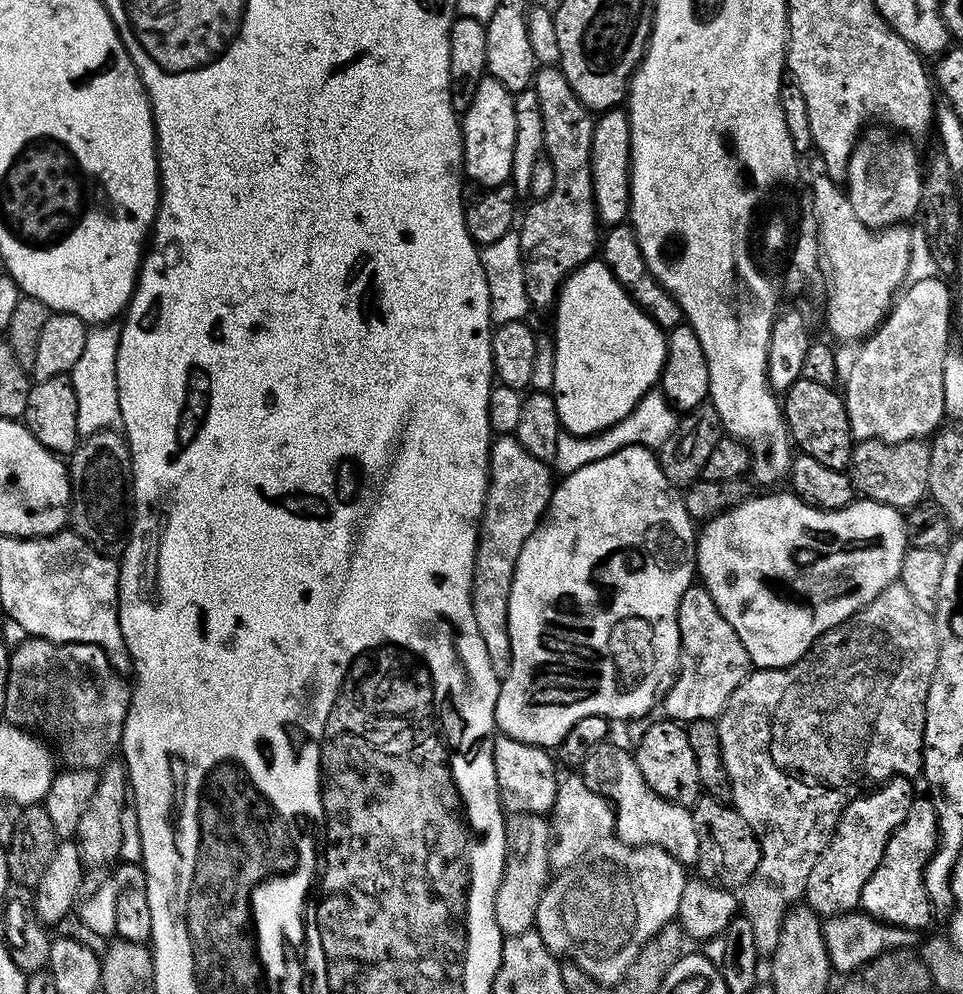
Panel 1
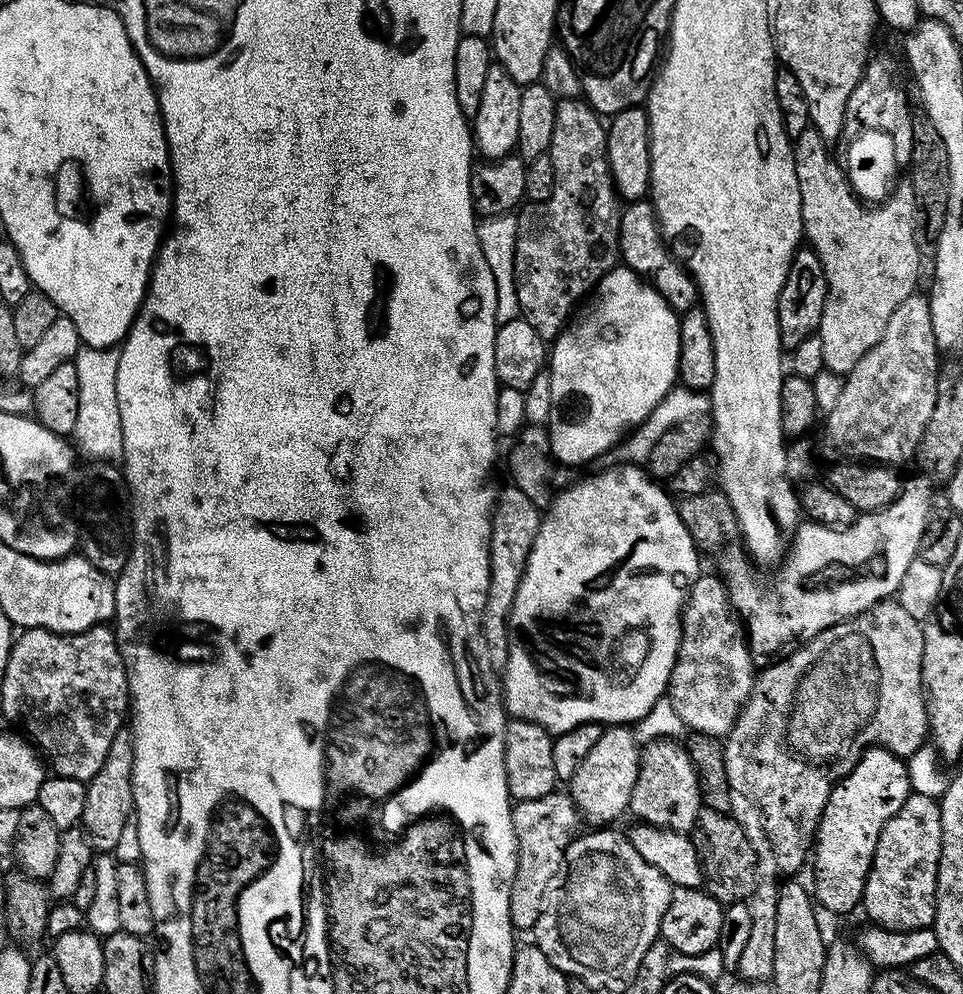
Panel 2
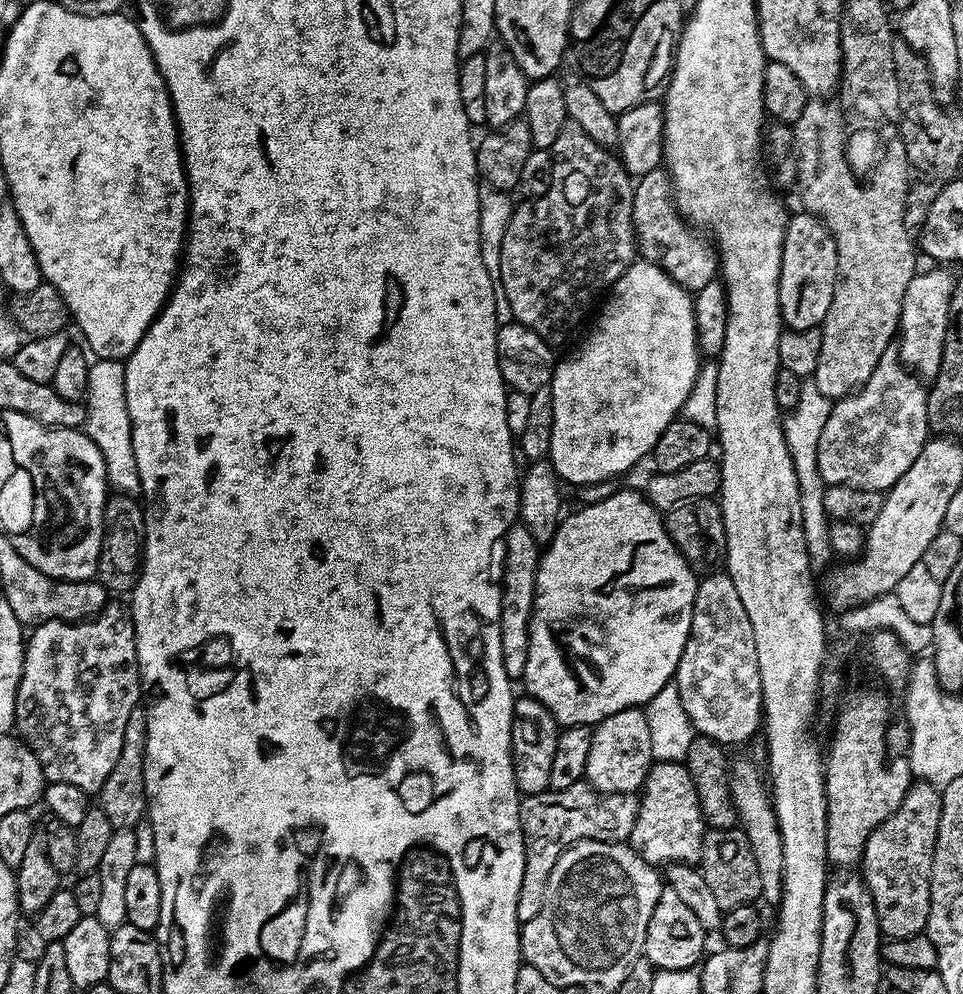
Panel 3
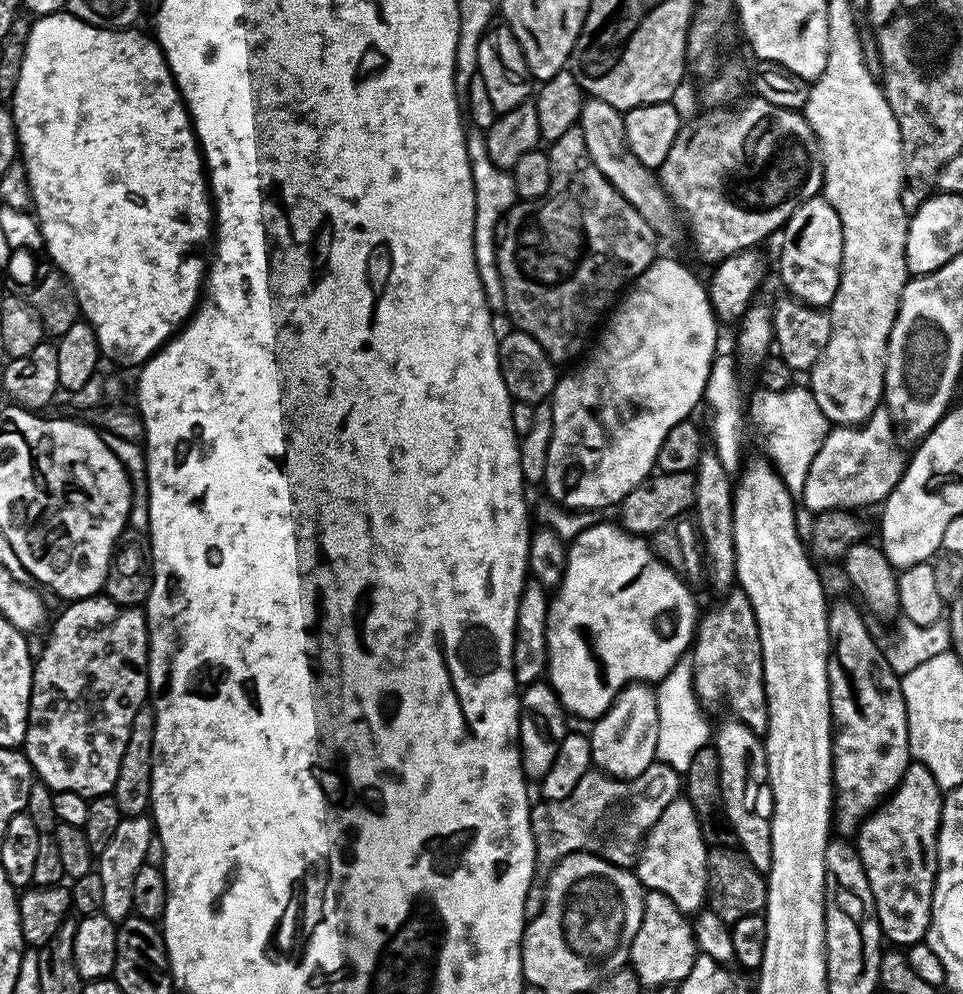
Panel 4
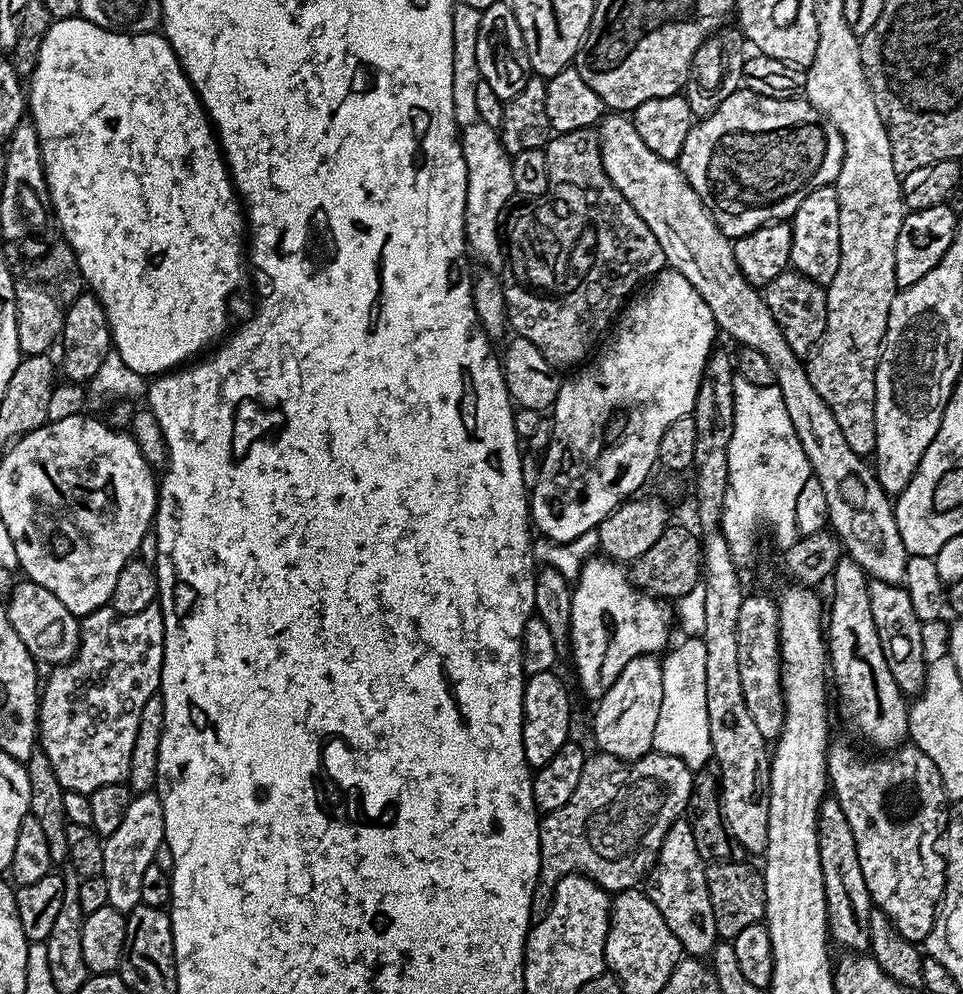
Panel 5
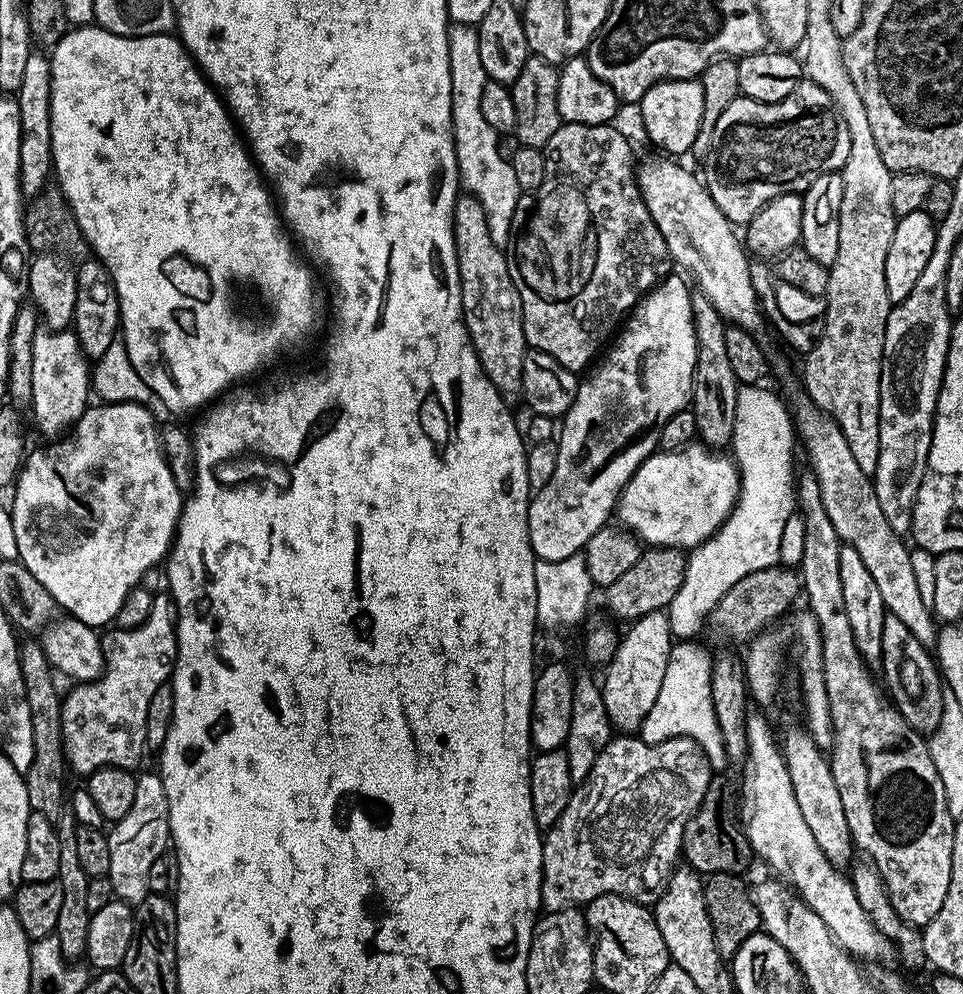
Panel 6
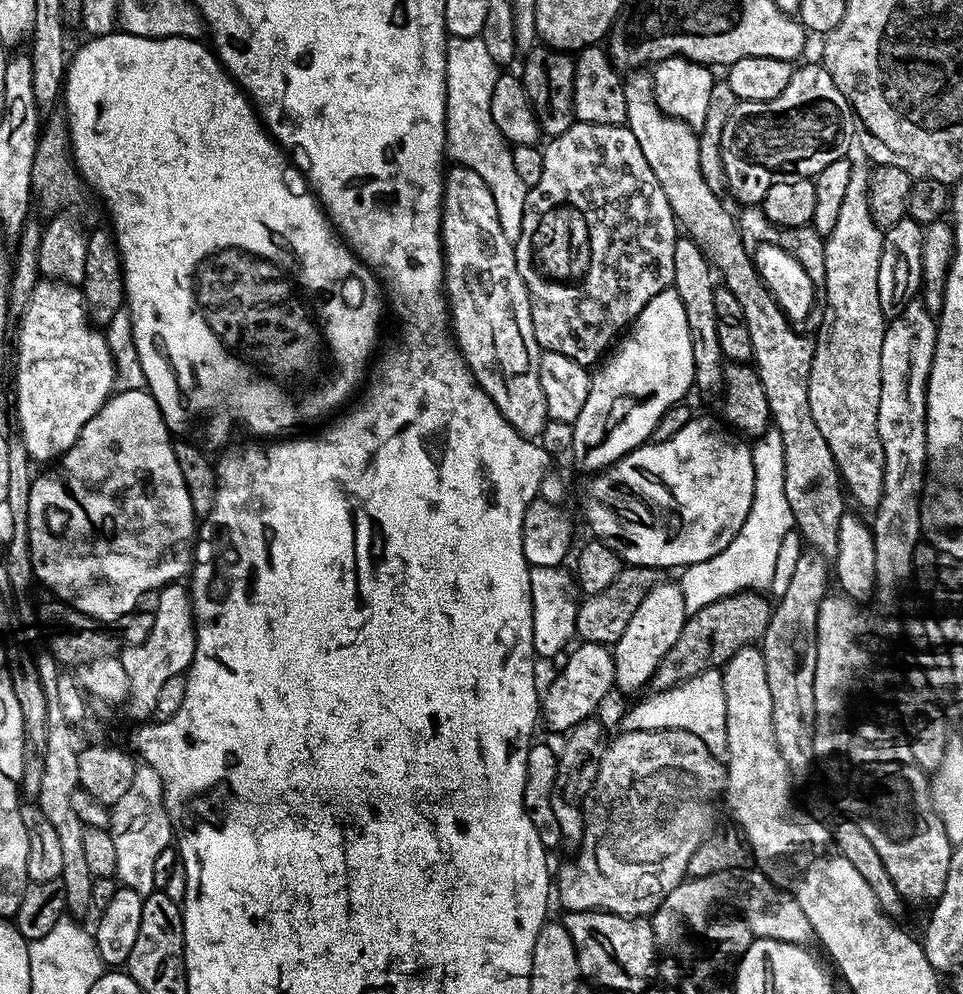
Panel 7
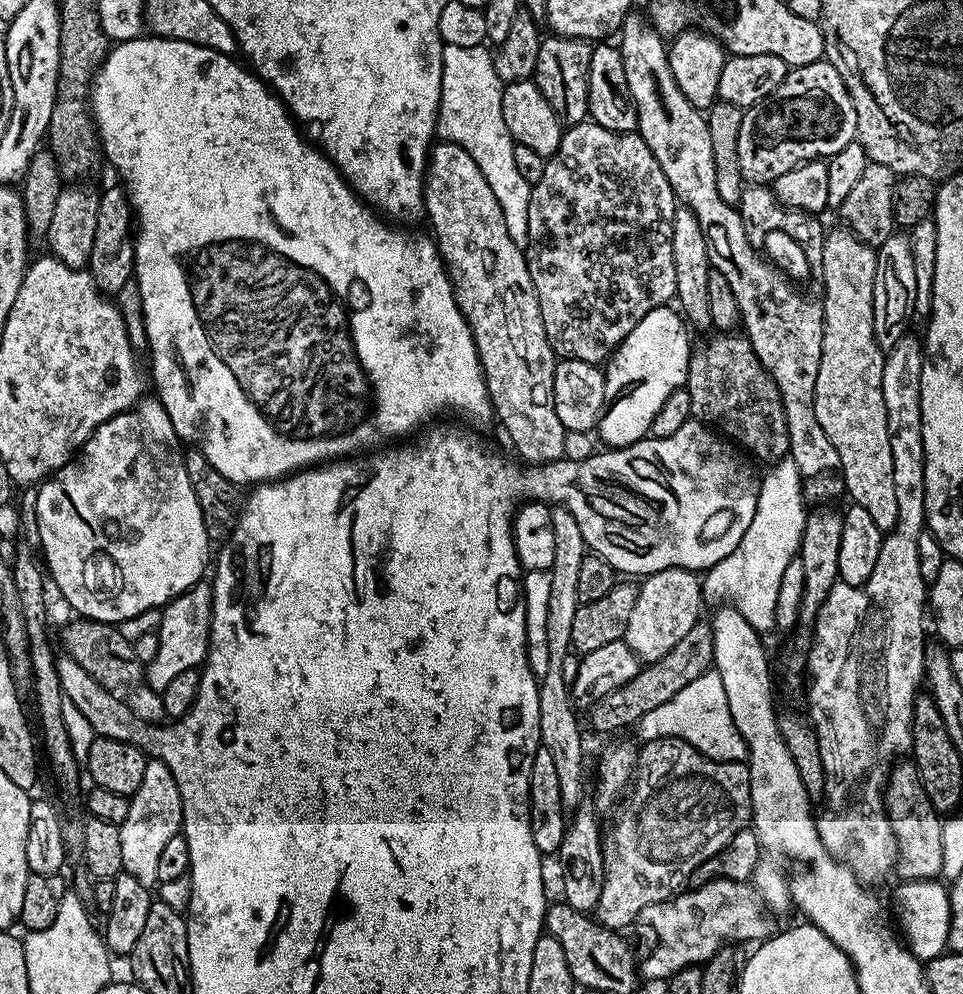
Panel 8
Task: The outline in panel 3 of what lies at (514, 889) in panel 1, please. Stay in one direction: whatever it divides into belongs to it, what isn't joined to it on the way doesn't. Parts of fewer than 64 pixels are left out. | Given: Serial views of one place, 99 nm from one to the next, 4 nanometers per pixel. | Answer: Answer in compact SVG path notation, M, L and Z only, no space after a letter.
M581 782L566 790L539 792L524 796L520 801L520 825L524 835L524 869L522 870L522 890L518 890L518 918L521 925L542 910L546 898L546 882L554 862L571 846L580 840L597 840L619 844L627 841L634 830L638 818L640 801L635 795L623 792L603 793L591 784Z

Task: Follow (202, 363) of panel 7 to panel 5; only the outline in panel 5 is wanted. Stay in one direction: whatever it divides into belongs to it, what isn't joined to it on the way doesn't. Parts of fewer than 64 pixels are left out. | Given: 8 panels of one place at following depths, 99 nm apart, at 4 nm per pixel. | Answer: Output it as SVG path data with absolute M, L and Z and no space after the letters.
M79 15L69 16L67 20L53 19L46 30L46 38L42 38L38 66L32 71L26 95L27 111L38 130L42 146L51 215L54 220L56 216L57 226L64 231L63 243L74 250L85 285L93 296L100 299L100 305L106 310L113 349L130 370L145 378L155 378L187 365L225 335L224 327L228 320L224 315L228 312L228 299L232 292L239 290L244 280L244 268L246 272L246 212L232 183L228 161L224 159L214 125L170 42L156 32L111 32Z

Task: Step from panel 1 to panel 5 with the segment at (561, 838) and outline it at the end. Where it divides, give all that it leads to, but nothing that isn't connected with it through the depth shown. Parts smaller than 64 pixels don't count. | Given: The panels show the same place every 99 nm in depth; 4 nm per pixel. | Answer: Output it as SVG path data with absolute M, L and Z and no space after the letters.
M655 655L639 656L630 662L618 674L614 686L595 705L596 713L592 716L592 736L596 739L599 751L618 758L621 762L635 762L653 751L654 726L658 726L658 710L662 710L662 674L661 661Z

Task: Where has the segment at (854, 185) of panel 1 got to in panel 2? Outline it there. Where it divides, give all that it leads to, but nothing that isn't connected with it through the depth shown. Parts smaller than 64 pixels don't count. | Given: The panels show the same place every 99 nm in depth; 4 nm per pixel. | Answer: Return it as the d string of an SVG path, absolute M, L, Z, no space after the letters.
M886 57L869 59L862 78L856 83L848 99L846 120L849 125L860 124L858 126L884 131L893 139L897 167L911 165L916 128L912 124L912 112L908 109L908 96L900 89L900 84L892 73L892 64Z

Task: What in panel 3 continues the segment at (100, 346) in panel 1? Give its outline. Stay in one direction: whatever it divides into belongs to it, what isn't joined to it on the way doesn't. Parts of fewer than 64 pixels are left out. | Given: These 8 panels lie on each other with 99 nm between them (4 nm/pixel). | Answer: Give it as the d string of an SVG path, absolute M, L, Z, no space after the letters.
M97 359L89 365L84 402L87 410L84 431L98 446L103 461L106 462L109 485L121 495L139 497L142 494L141 478L134 457L132 420L126 406L123 361Z

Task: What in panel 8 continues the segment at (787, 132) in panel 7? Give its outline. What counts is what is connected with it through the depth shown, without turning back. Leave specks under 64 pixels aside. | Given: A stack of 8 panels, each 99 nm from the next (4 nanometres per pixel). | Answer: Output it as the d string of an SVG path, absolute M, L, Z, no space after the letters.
M827 59L810 62L801 68L792 68L788 77L782 82L782 86L778 86L778 90L774 90L765 100L759 100L754 106L744 109L742 126L738 129L738 166L742 166L742 174L749 185L768 186L771 185L772 181L777 180L788 168L795 168L796 165L802 164L806 160L830 158L834 154L838 154L838 150L842 150L842 146L846 146L850 141L857 139L857 136L858 113L852 101L852 96L848 92L846 82L842 82L842 74L838 74L838 70L834 70L834 66L829 64Z

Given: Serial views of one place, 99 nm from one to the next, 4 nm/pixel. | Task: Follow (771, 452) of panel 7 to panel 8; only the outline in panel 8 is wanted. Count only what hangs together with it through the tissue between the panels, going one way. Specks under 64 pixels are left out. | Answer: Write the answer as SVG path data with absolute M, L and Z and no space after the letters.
M790 458L777 460L760 480L758 506L750 530L742 534L742 542L722 562L707 569L702 576L702 592L708 596L729 596L731 607L738 610L761 634L767 634L776 624L776 607L782 603L779 586L782 574L800 551L804 529L806 501L800 485L800 471Z

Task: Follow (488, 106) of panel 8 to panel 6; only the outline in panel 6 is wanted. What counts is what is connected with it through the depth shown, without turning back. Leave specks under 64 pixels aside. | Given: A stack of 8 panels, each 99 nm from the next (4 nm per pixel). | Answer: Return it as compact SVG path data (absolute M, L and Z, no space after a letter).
M452 24L448 29L448 53L450 54L450 90L452 91L452 137L456 143L456 165L460 171L461 185L467 195L478 198L486 214L486 226L490 228L490 238L504 246L512 235L512 219L522 195L517 180L514 179L512 161L500 153L501 137L486 123L482 115L482 86L489 80L486 70L482 70L482 58L478 55L478 34L471 24Z

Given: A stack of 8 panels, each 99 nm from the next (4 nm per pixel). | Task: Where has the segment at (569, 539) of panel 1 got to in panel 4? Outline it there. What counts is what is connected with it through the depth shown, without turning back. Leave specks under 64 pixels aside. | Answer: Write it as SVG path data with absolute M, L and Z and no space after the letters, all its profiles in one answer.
M619 523L613 524L592 524L584 528L572 544L567 545L568 557L564 577L559 587L554 590L554 595L548 602L548 617L546 618L546 646L548 647L548 670L546 673L547 683L558 694L560 705L565 713L581 716L587 722L599 720L600 715L607 710L614 702L614 698L628 684L637 682L659 682L660 679L670 671L680 660L685 659L686 653L693 646L693 639L697 632L698 611L696 612L696 600L692 592L687 588L685 577L673 570L669 564L664 563L655 553L653 545L643 536L635 536L628 532Z

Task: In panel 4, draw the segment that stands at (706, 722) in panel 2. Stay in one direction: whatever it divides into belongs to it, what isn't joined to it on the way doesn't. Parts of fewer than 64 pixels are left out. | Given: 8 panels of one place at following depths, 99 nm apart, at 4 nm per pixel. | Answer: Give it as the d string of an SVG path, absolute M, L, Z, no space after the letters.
M739 588L731 589L723 600L705 615L703 613L697 623L690 650L696 697L704 706L724 703L735 719L750 726L756 736L763 737L768 728L768 703L757 620L754 618L753 607Z

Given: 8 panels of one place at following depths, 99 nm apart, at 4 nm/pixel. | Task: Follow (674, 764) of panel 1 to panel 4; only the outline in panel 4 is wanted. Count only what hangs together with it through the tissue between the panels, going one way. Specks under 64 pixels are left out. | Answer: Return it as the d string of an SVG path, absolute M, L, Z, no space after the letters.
M678 798L662 810L662 818L654 822L634 865L636 877L648 892L661 892L685 914L696 914L705 907L708 898L708 853L710 845L702 838L698 814L687 798Z

